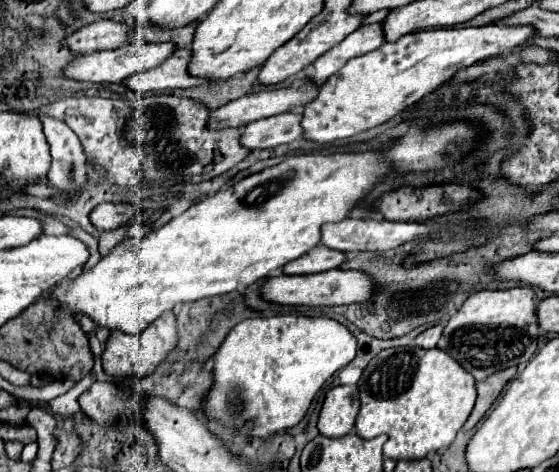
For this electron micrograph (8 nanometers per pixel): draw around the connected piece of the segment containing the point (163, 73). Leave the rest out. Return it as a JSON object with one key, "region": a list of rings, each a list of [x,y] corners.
{"region":[[[178,49],[162,65],[148,69],[144,73],[136,73],[128,77],[124,83],[136,93],[162,91],[162,89],[174,89],[174,87],[194,87],[196,81],[200,81],[200,77],[188,75],[190,57],[192,57],[190,49]]]}

